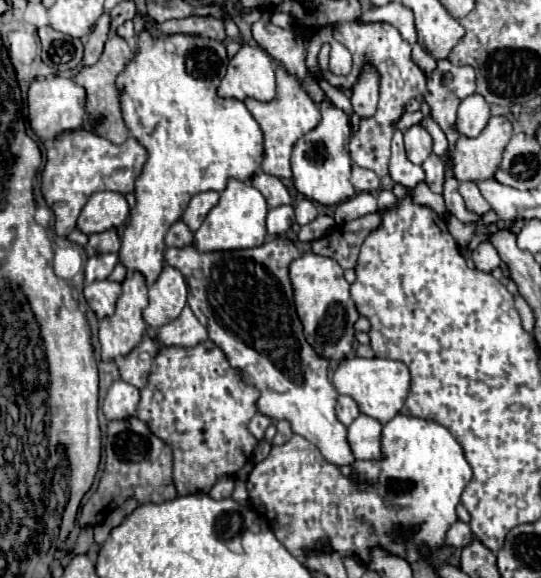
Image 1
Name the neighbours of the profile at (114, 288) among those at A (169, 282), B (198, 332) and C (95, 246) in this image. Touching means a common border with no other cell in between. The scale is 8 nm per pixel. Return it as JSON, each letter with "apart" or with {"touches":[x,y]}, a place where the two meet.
{"A":"apart","B":"apart","C":"apart"}

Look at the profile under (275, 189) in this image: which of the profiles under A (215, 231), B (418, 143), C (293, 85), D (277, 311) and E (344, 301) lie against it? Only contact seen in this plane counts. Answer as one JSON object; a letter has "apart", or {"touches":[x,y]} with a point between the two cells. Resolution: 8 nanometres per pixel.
{"A":{"touches":[260,192]},"B":"apart","C":{"touches":[271,175]},"D":"apart","E":"apart"}

